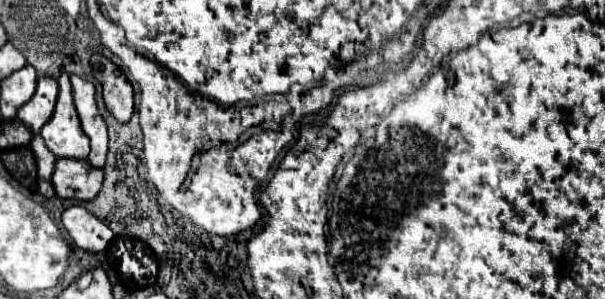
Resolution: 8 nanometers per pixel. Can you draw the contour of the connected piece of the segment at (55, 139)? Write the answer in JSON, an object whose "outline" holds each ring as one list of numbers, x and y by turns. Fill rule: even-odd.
{"outline":[[62,74,58,78,58,86,60,86,60,94,58,94,56,110,50,122,42,128,40,136,44,138,48,150,52,150,56,158,86,160,90,152,90,144,88,144,88,136,80,128,68,74]]}

